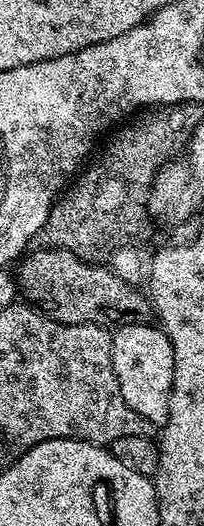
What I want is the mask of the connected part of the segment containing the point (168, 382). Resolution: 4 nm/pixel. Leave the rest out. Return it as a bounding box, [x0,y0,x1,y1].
[111,323,173,426]

